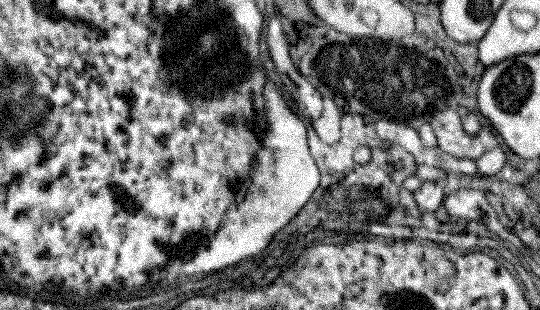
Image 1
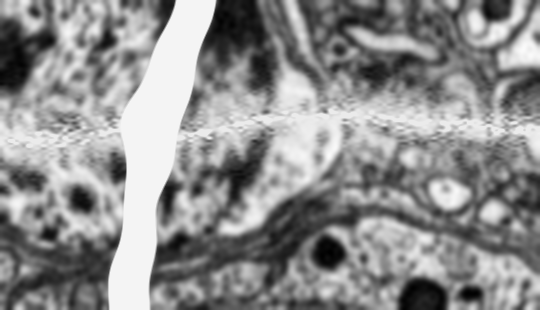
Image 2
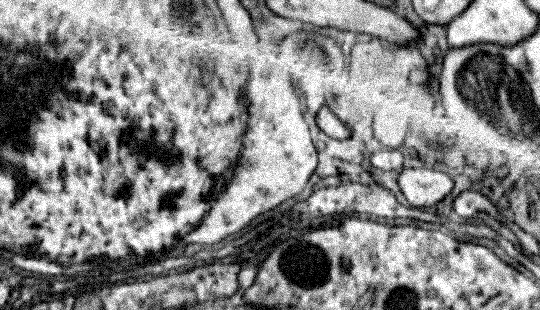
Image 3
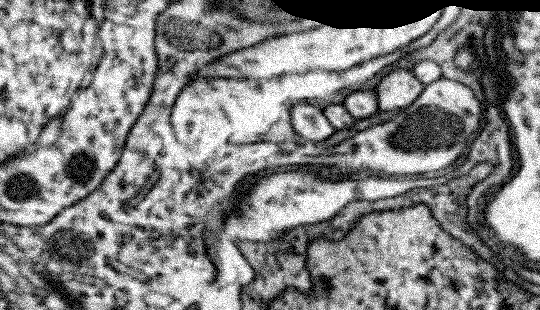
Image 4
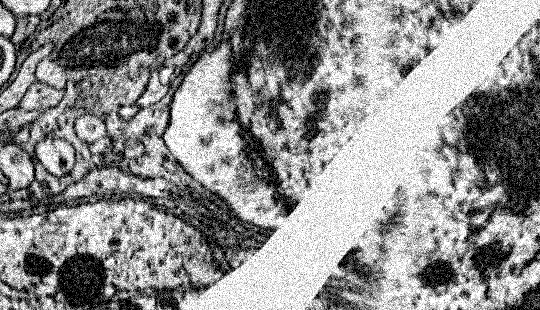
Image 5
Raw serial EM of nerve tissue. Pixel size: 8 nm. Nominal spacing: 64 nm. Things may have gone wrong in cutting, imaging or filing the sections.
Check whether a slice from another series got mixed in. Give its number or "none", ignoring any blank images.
4

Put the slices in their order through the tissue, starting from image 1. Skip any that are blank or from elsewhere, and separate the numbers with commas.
1, 5, 2, 3

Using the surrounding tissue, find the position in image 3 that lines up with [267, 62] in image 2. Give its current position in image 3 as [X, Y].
[243, 70]

